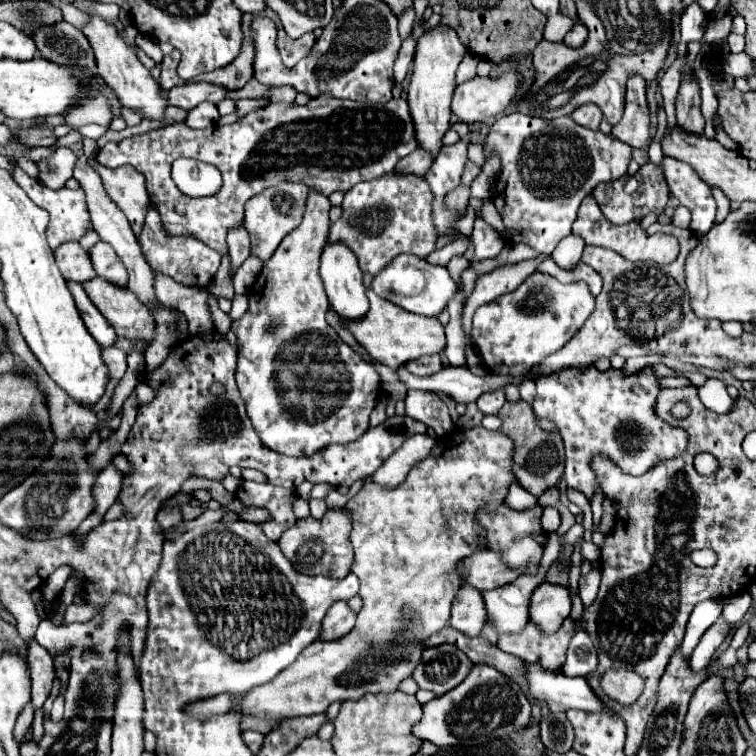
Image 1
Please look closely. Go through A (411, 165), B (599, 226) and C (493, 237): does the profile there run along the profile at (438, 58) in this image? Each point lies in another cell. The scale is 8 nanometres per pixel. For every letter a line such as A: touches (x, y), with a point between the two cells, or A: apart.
A: touches (427, 152)
B: apart
C: apart

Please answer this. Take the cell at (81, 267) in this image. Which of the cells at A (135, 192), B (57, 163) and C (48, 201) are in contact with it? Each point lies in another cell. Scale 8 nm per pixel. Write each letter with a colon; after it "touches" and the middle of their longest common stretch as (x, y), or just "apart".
A: apart
B: apart
C: touches (65, 242)

